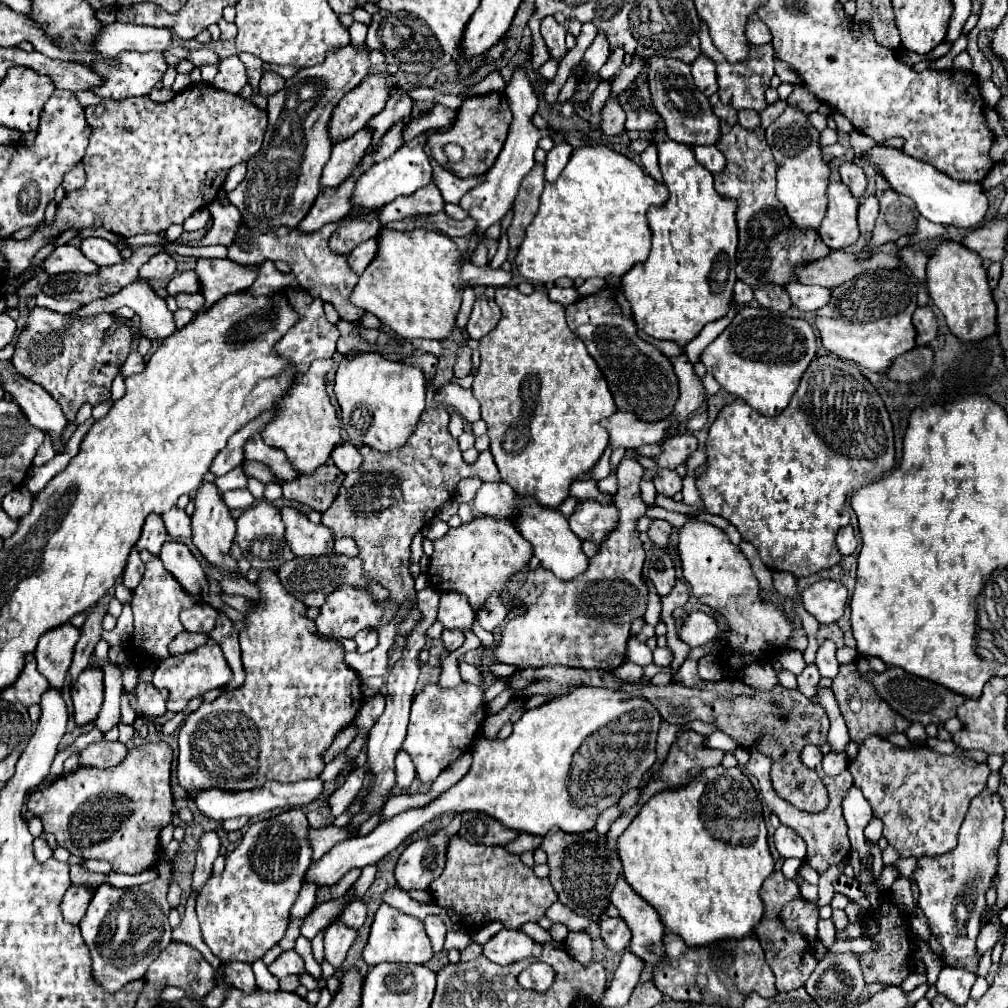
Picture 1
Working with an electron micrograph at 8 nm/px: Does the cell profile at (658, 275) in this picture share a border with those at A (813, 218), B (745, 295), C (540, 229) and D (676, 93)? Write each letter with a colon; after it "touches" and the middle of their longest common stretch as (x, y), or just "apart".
A: apart
B: touches (733, 291)
C: touches (650, 228)
D: touches (673, 139)

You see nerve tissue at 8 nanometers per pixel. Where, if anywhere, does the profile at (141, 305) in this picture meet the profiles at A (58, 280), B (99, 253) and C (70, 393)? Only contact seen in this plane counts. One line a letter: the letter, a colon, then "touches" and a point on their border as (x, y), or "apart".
A: touches (113, 293)
B: apart
C: touches (91, 315)

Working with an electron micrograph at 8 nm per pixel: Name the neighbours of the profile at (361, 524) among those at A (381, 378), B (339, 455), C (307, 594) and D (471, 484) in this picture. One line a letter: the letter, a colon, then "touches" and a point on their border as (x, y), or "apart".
A: touches (397, 447)
B: touches (359, 465)
C: touches (371, 579)
D: touches (458, 484)

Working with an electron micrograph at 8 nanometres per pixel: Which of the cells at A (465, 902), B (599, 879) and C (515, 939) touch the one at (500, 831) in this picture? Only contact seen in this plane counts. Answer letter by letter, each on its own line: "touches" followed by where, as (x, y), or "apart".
A: touches (478, 843)
B: apart
C: apart

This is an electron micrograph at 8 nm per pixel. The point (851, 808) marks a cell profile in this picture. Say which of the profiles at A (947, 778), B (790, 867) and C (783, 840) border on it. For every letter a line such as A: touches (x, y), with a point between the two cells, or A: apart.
A: touches (866, 799)
B: apart
C: apart

